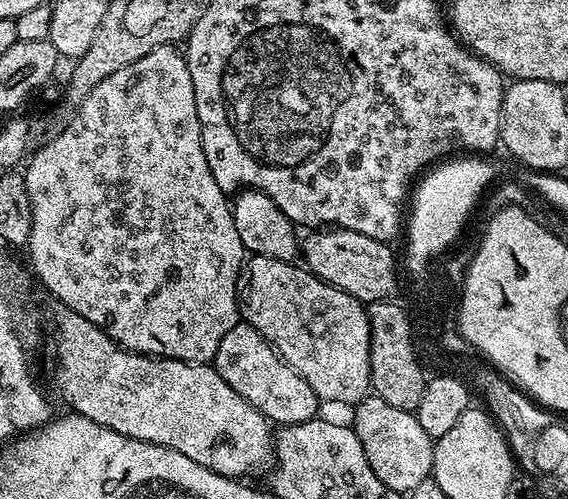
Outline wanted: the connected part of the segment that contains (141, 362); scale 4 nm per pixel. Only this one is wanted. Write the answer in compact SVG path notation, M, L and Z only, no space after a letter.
M62 305L56 309L53 314L53 386L72 413L87 416L87 420L95 420L95 424L103 424L103 428L111 428L123 436L183 452L183 456L195 460L195 464L203 464L203 468L228 478L241 480L246 477L244 474L253 474L270 465L274 457L274 427L269 419L251 408L212 365L153 358L150 354L125 350L114 338L91 324L87 316L79 316L79 312Z

